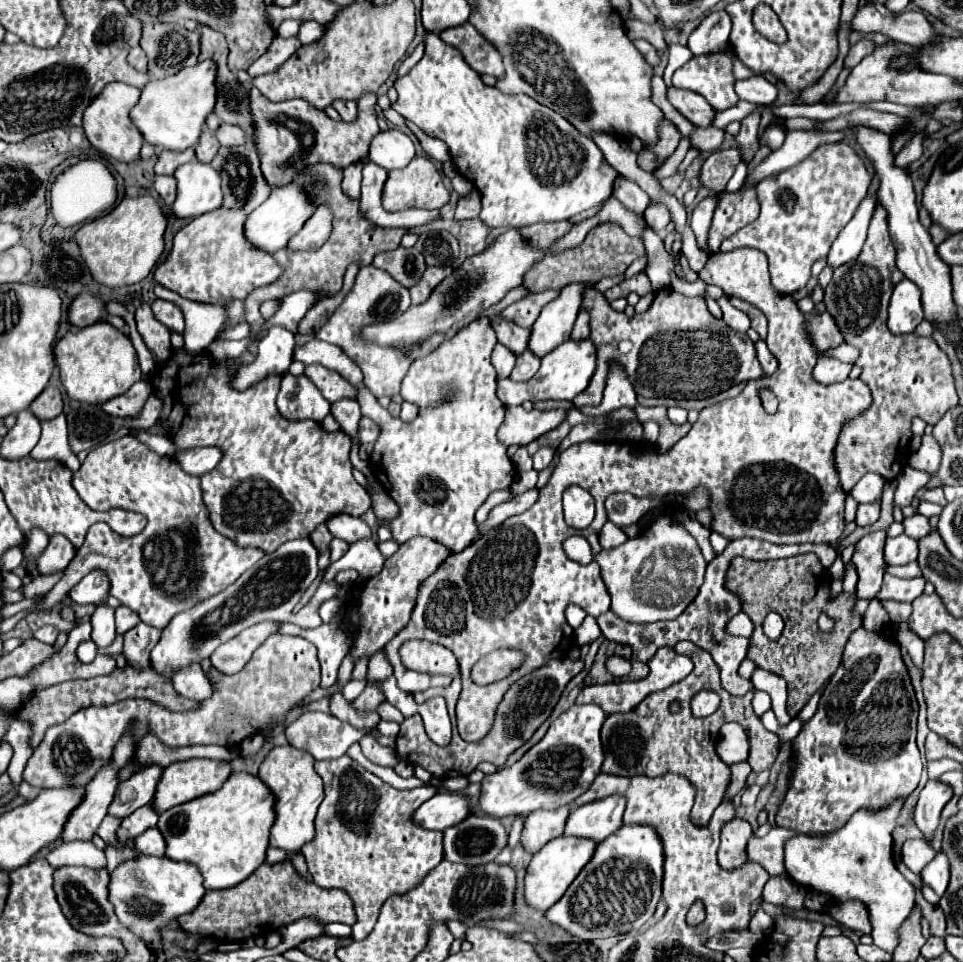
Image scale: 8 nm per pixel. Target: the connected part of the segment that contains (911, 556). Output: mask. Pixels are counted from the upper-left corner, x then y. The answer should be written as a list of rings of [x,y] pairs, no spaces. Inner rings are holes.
[[[907,534],[897,538],[887,538],[885,544],[885,562],[887,564],[909,564],[917,560],[917,540],[911,540]]]

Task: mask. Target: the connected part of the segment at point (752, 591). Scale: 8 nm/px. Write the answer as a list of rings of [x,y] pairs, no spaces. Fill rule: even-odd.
[[[799,554],[791,558],[781,560],[765,560],[755,562],[747,558],[733,558],[727,570],[725,588],[729,592],[735,592],[743,600],[743,612],[751,618],[755,630],[751,636],[751,644],[747,650],[747,658],[755,660],[755,664],[767,672],[779,674],[787,680],[787,712],[791,718],[795,718],[801,708],[807,704],[807,698],[811,698],[817,688],[829,678],[837,666],[841,664],[841,654],[845,640],[861,628],[861,618],[851,612],[855,594],[841,592],[833,602],[829,602],[829,572],[819,564],[819,558],[815,554]],[[769,610],[777,610],[781,618],[785,620],[785,630],[779,642],[771,642],[761,632],[761,620]],[[821,612],[825,612],[835,620],[833,632],[825,634],[817,628],[817,618]]]

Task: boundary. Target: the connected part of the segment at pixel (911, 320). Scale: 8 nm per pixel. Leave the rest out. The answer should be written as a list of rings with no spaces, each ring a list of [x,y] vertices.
[[[903,278],[893,288],[887,326],[893,334],[911,334],[921,320],[923,320],[921,292],[919,292],[917,284]]]

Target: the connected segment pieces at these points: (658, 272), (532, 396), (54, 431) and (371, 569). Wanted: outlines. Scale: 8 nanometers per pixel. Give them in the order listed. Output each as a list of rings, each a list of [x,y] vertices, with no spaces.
[[[643,228],[641,240],[643,240],[648,254],[645,273],[653,284],[653,292],[659,292],[663,288],[671,288],[671,276],[675,274],[681,252],[675,256],[669,254],[665,250],[663,240],[651,228]]]
[[[567,340],[563,344],[559,344],[553,352],[549,352],[547,356],[541,358],[541,368],[539,372],[519,384],[513,382],[510,378],[497,380],[497,398],[501,400],[505,406],[521,406],[525,400],[537,402],[537,400],[573,400],[579,392],[583,392],[593,376],[595,370],[595,346],[593,342],[587,340]]]
[[[64,413],[53,420],[41,422],[41,440],[31,450],[31,456],[35,460],[59,460],[73,473],[80,468],[77,456],[67,444],[67,420]]]
[[[373,538],[371,540],[357,540],[355,544],[351,544],[351,548],[347,550],[347,554],[343,558],[339,558],[337,562],[333,562],[329,566],[322,582],[333,580],[339,570],[357,570],[361,578],[367,578],[367,576],[371,578],[381,572],[383,562],[385,562],[385,558],[379,554]]]

